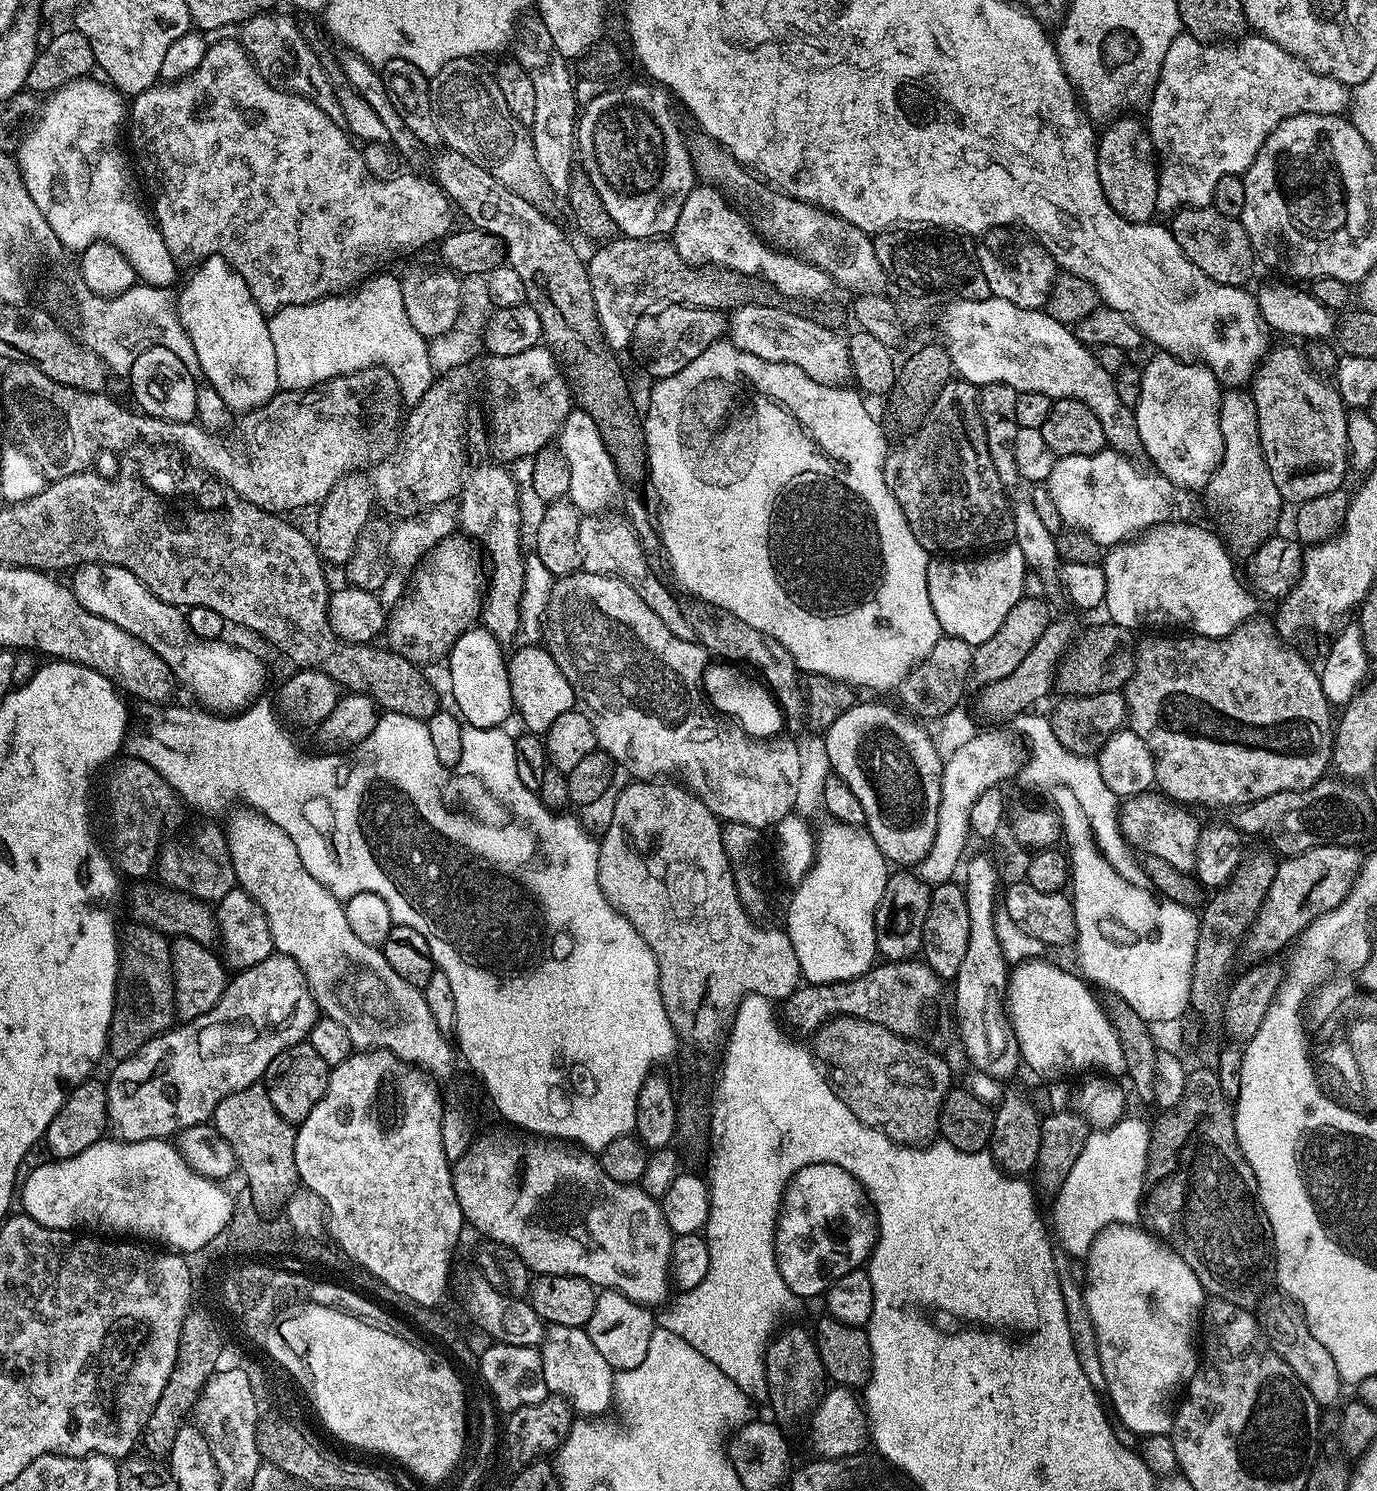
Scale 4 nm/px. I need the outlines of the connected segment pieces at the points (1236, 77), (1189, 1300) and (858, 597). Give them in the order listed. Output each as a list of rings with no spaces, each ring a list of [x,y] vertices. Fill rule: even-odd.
[[[1187,34],[1176,36],[1170,42],[1170,50],[1166,50],[1152,101],[1146,106],[1146,127],[1156,148],[1160,174],[1157,213],[1175,214],[1182,208],[1209,207],[1218,178],[1247,172],[1268,135],[1286,118],[1303,112],[1335,116],[1349,104],[1349,85],[1310,70],[1298,57],[1262,35],[1245,35],[1235,46],[1203,44]]]
[[[1116,1223],[1111,1224],[1107,1228],[1104,1228],[1100,1231],[1100,1233],[1093,1238],[1092,1244],[1089,1246],[1088,1253],[1086,1255],[1086,1262],[1088,1262],[1088,1284],[1087,1282],[1083,1285],[1083,1293],[1084,1293],[1084,1300],[1085,1305],[1089,1310],[1090,1318],[1093,1320],[1093,1326],[1094,1330],[1097,1334],[1097,1346],[1098,1346],[1098,1357],[1101,1358],[1101,1364],[1102,1364],[1102,1371],[1106,1378],[1106,1396],[1112,1399],[1112,1408],[1111,1411],[1114,1413],[1116,1411],[1116,1416],[1118,1419],[1121,1420],[1122,1423],[1125,1424],[1126,1427],[1129,1428],[1132,1432],[1140,1432],[1143,1437],[1145,1436],[1162,1436],[1168,1433],[1171,1433],[1172,1431],[1172,1418],[1174,1415],[1174,1401],[1177,1399],[1176,1396],[1176,1387],[1180,1384],[1180,1376],[1184,1376],[1183,1378],[1191,1378],[1196,1373],[1196,1369],[1198,1367],[1198,1352],[1196,1349],[1196,1352],[1194,1349],[1192,1349],[1192,1332],[1194,1336],[1194,1320],[1192,1324],[1192,1316],[1199,1317],[1201,1315],[1202,1309],[1206,1303],[1206,1293],[1201,1286],[1201,1284],[1198,1282],[1198,1278],[1194,1274],[1194,1270],[1190,1270],[1190,1266],[1186,1266],[1186,1262],[1182,1262],[1182,1258],[1179,1256],[1178,1253],[1173,1252],[1171,1248],[1168,1247],[1167,1244],[1165,1244],[1161,1239],[1157,1238],[1155,1235],[1152,1234],[1152,1232],[1145,1230],[1143,1227],[1140,1226],[1133,1226],[1131,1223]]]
[[[721,338],[702,350],[694,362],[678,370],[678,374],[661,376],[653,383],[646,405],[648,413],[644,412],[642,416],[648,447],[647,469],[650,480],[668,495],[668,506],[664,517],[658,520],[658,531],[664,549],[668,551],[672,571],[689,588],[689,593],[737,615],[777,645],[785,647],[793,655],[801,673],[822,674],[853,686],[859,685],[861,680],[868,688],[892,688],[909,676],[930,650],[934,650],[942,633],[930,606],[926,586],[930,554],[920,545],[918,538],[914,538],[914,530],[910,530],[910,522],[906,522],[906,514],[902,514],[902,506],[898,506],[884,477],[884,459],[890,445],[879,422],[864,405],[865,397],[850,389],[848,386],[814,382],[814,378],[807,376],[798,366],[756,356]]]

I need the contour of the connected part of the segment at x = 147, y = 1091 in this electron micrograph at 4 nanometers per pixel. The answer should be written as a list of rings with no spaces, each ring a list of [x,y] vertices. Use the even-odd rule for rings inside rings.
[[[273,954],[267,956],[262,962],[258,962],[249,968],[241,968],[235,973],[236,976],[227,981],[224,985],[224,993],[218,998],[218,1002],[206,1014],[202,1014],[193,1020],[185,1020],[179,1026],[173,1026],[166,1032],[161,1032],[159,1036],[153,1038],[150,1042],[146,1042],[146,1046],[142,1046],[132,1056],[126,1057],[115,1065],[116,1069],[112,1072],[112,1077],[106,1080],[106,1091],[108,1094],[108,1119],[118,1131],[119,1139],[128,1142],[142,1142],[143,1140],[168,1140],[184,1131],[190,1126],[198,1126],[199,1124],[207,1124],[216,1115],[216,1107],[218,1102],[222,1102],[222,1098],[226,1098],[230,1094],[234,1094],[238,1090],[246,1090],[257,1082],[263,1081],[264,1071],[270,1066],[270,1062],[274,1062],[274,1058],[278,1058],[278,1054],[282,1054],[282,1050],[287,1048],[295,1048],[309,1039],[310,1033],[316,1027],[318,1021],[318,1009],[315,997],[312,996],[312,989],[308,987],[308,980],[304,973],[301,972],[298,962],[292,956],[282,956]]]

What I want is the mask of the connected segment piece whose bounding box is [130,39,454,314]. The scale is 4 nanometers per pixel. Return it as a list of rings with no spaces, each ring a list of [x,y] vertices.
[[[235,39],[224,40],[221,44],[213,43],[208,49],[206,58],[202,58],[202,63],[198,65],[198,68],[193,72],[180,77],[178,80],[171,82],[160,82],[155,86],[147,88],[145,92],[139,92],[139,94],[131,101],[130,104],[130,136],[132,132],[132,140],[136,143],[136,148],[149,160],[152,165],[149,166],[148,172],[152,175],[152,192],[156,195],[156,212],[154,208],[154,219],[157,224],[160,225],[160,233],[162,238],[166,242],[166,246],[170,250],[170,254],[176,260],[177,265],[184,266],[184,264],[192,264],[191,266],[199,265],[201,262],[208,259],[210,256],[221,256],[224,260],[231,264],[233,271],[237,272],[248,283],[248,288],[252,292],[252,296],[256,299],[257,306],[260,307],[261,311],[265,314],[271,314],[277,312],[279,308],[285,308],[291,304],[312,304],[316,300],[323,300],[326,296],[338,296],[341,294],[351,293],[361,287],[369,278],[377,275],[381,271],[380,268],[383,264],[388,264],[396,255],[399,254],[403,248],[424,248],[427,244],[432,244],[435,242],[443,241],[449,233],[453,231],[454,226],[452,226],[452,212],[453,209],[450,207],[450,201],[448,197],[445,196],[444,192],[438,185],[434,183],[431,188],[424,188],[424,178],[417,176],[404,176],[405,174],[397,174],[391,178],[381,178],[376,176],[375,173],[368,169],[368,163],[364,161],[364,153],[358,147],[355,148],[352,145],[353,137],[349,135],[347,131],[339,129],[338,126],[334,124],[323,113],[313,100],[309,100],[307,96],[301,94],[296,90],[289,90],[290,92],[283,92],[280,88],[275,88],[266,77],[260,72],[261,69],[257,67],[253,59],[245,52],[245,48],[240,42]]]

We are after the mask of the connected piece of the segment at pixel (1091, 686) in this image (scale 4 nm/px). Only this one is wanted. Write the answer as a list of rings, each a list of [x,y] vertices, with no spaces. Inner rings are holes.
[[[1111,622],[1088,628],[1076,640],[1076,645],[1064,652],[1055,666],[1054,688],[1064,696],[1102,694],[1104,691],[1119,692],[1136,669],[1137,645],[1132,644],[1133,633]]]

